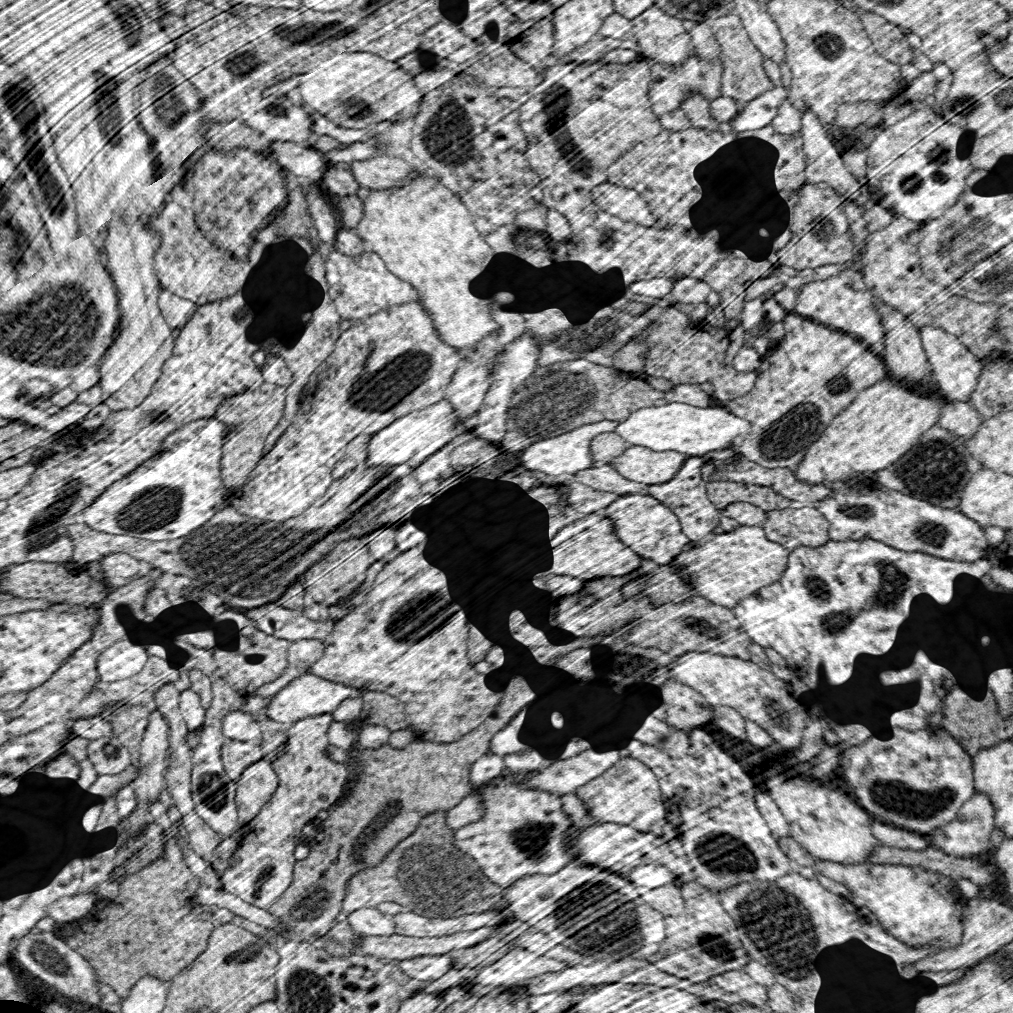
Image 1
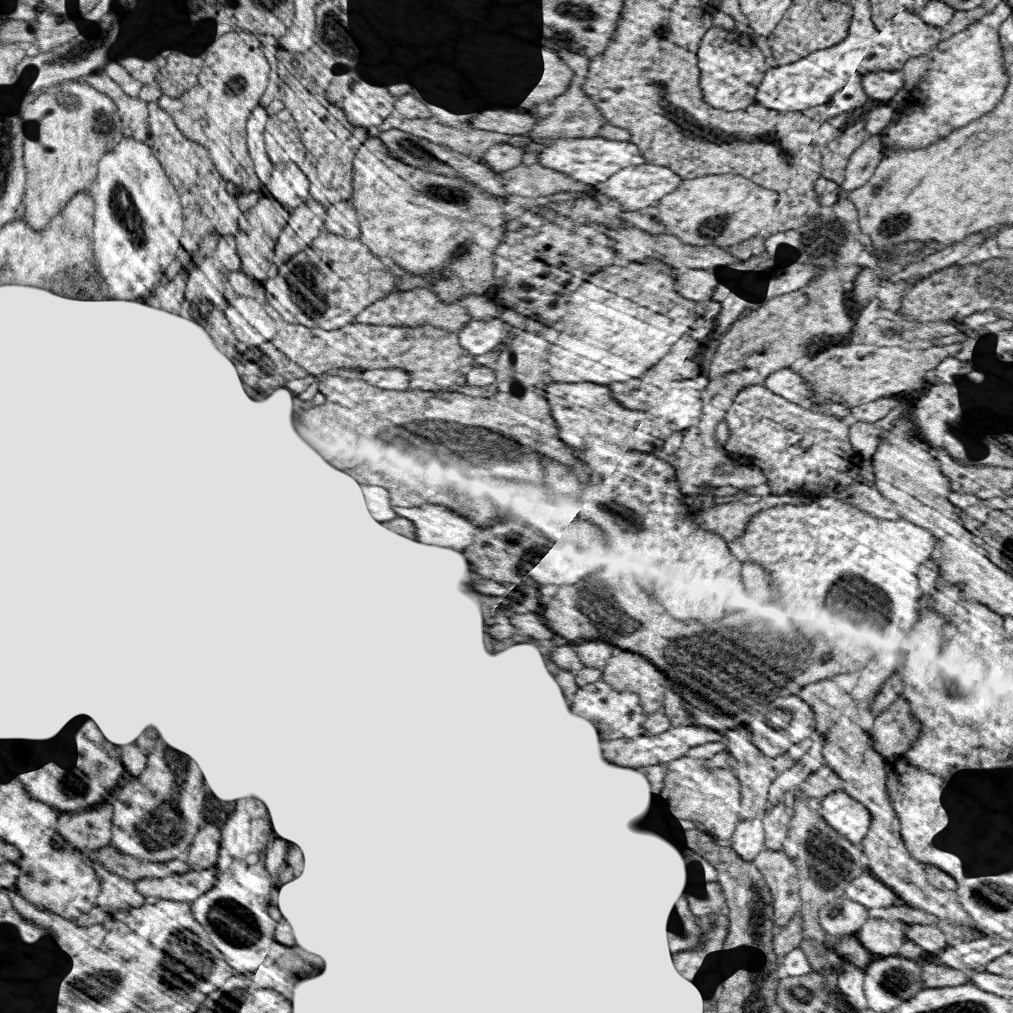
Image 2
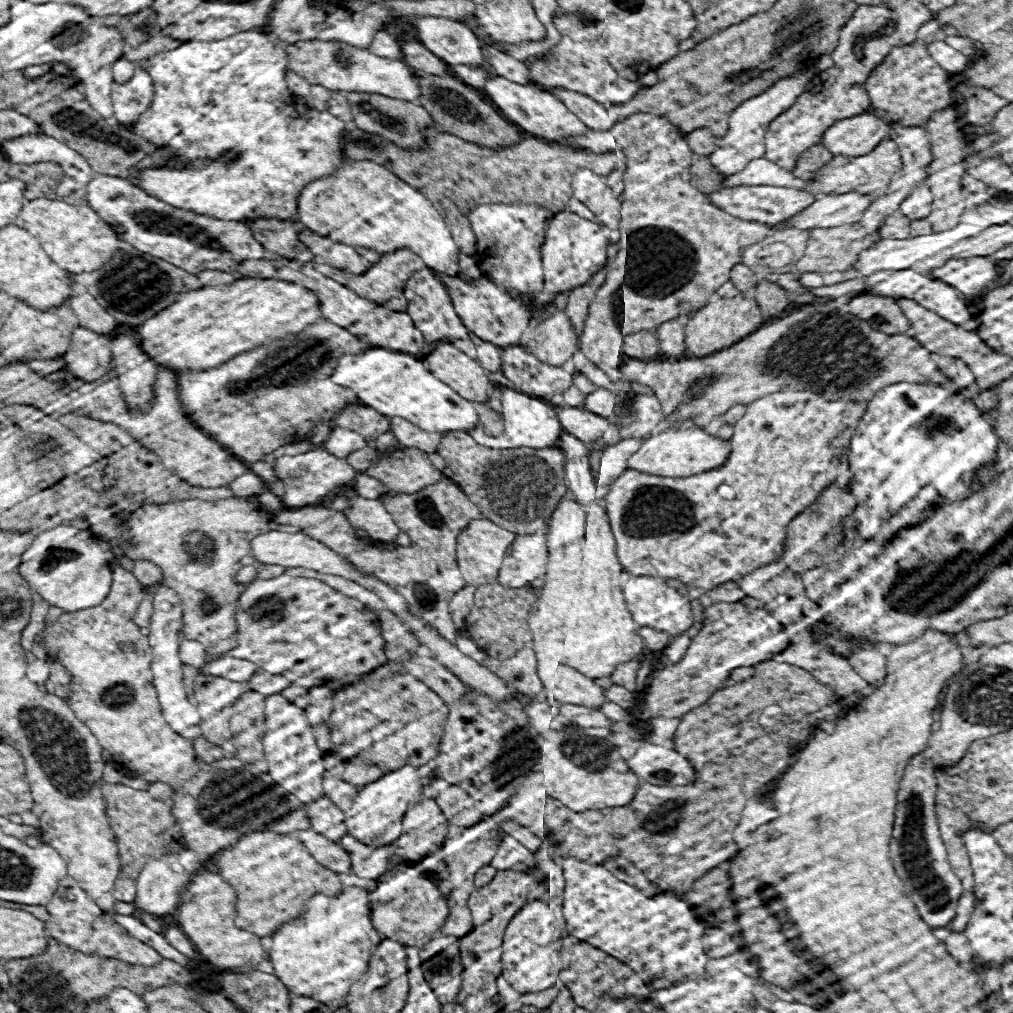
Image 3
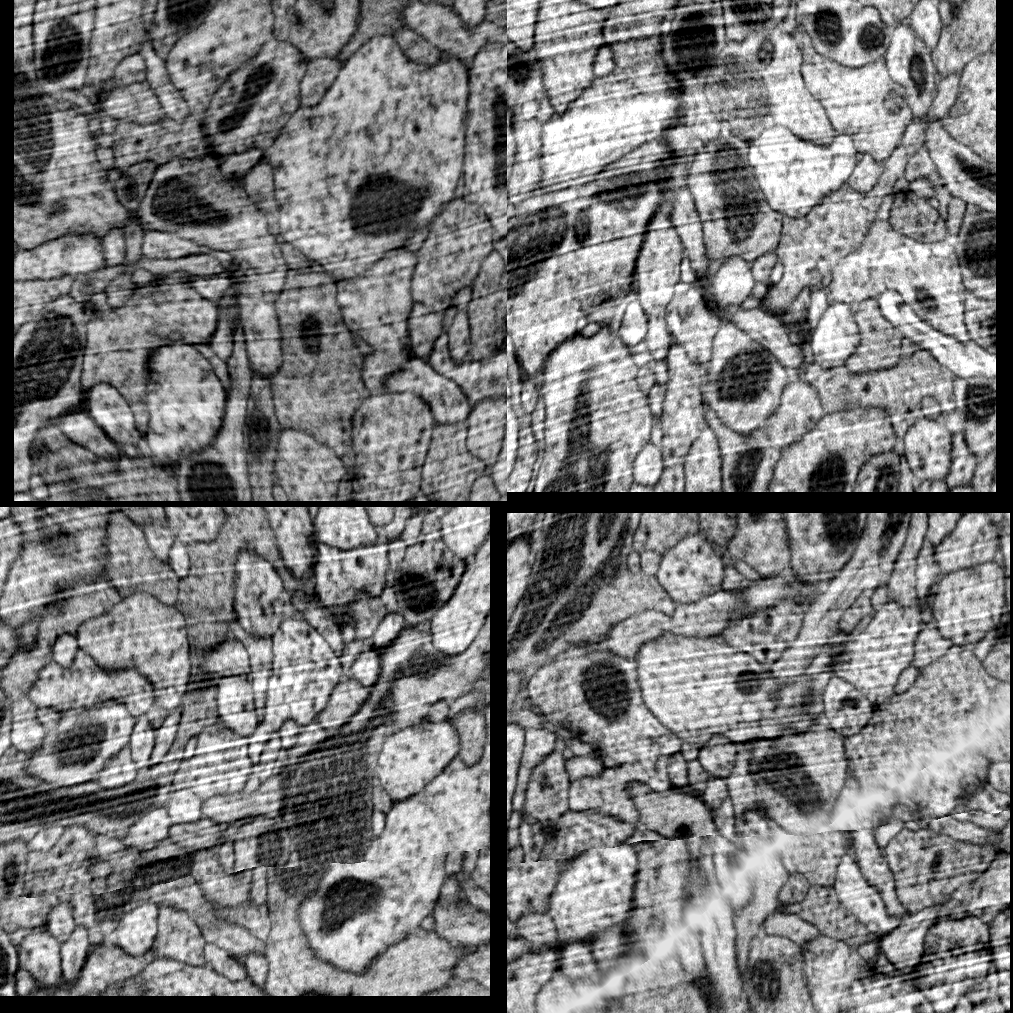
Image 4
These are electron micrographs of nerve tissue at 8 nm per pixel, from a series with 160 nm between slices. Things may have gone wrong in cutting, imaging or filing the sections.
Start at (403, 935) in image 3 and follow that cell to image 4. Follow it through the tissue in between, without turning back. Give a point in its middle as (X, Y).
(969, 603)

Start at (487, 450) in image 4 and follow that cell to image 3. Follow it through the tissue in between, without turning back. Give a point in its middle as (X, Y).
(460, 371)

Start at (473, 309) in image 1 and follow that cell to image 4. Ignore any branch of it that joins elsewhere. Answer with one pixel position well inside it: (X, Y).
(699, 686)

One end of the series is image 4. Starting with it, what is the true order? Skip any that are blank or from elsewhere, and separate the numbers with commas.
4, 2, 1, 3

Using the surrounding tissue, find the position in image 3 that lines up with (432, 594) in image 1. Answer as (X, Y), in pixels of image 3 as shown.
(645, 282)

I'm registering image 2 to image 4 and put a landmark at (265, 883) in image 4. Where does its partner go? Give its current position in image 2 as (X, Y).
(816, 669)

